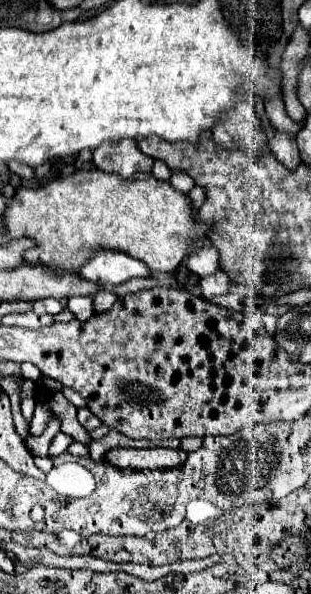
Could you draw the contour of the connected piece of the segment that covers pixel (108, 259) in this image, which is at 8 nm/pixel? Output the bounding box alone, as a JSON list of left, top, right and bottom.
[79,250,149,284]

